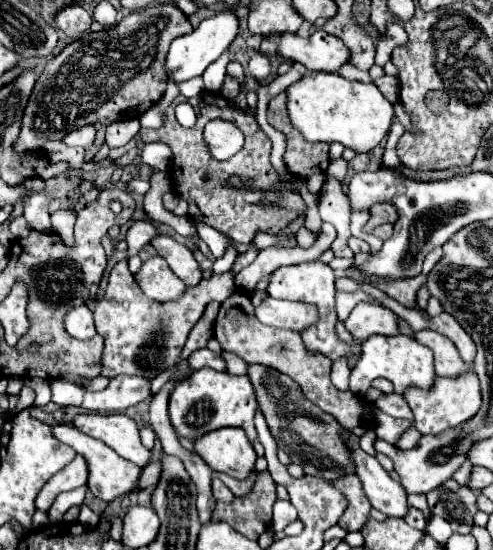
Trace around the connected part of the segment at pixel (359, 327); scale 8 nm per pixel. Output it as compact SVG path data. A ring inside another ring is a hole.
M360 303L352 309L350 317L344 321L344 327L356 341L366 341L372 335L396 335L398 323L396 313L386 307Z

